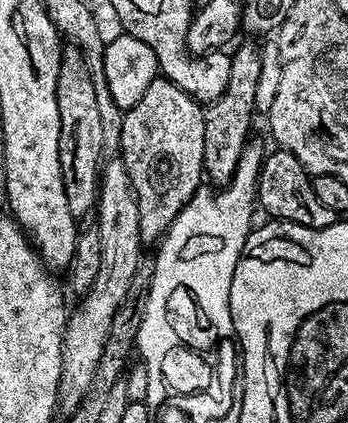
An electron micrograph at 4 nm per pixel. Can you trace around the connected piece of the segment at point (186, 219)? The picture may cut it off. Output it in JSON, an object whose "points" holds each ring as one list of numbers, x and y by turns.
{"points":[[257,137,247,139,232,181,221,189,199,189,186,202,157,248,158,259,153,260,154,276,144,309,148,317,164,317,164,309,168,317,174,313,182,315,184,305,190,305,190,295,196,291,204,313,208,317,220,319,224,331,230,336,234,335,234,322,230,316,232,273,236,273,236,261,252,230,250,218,256,212,258,174,267,154,268,147]]}

